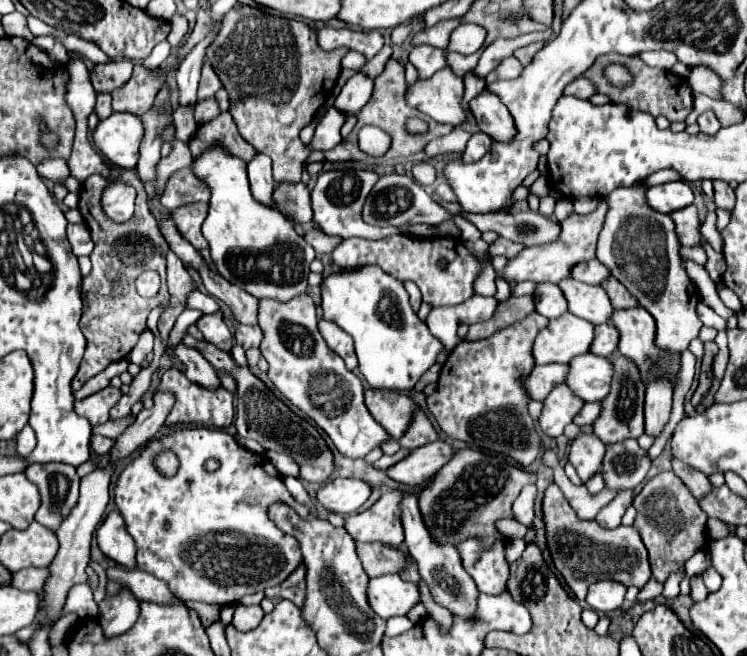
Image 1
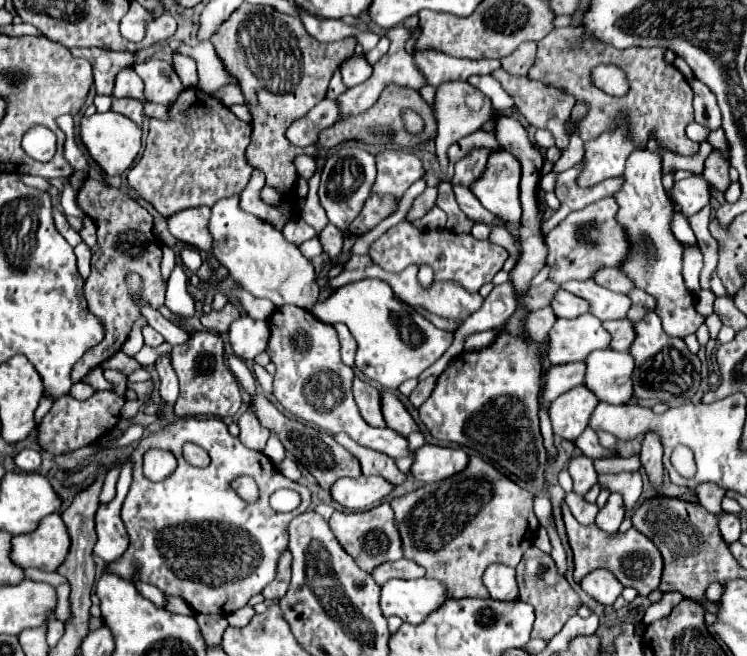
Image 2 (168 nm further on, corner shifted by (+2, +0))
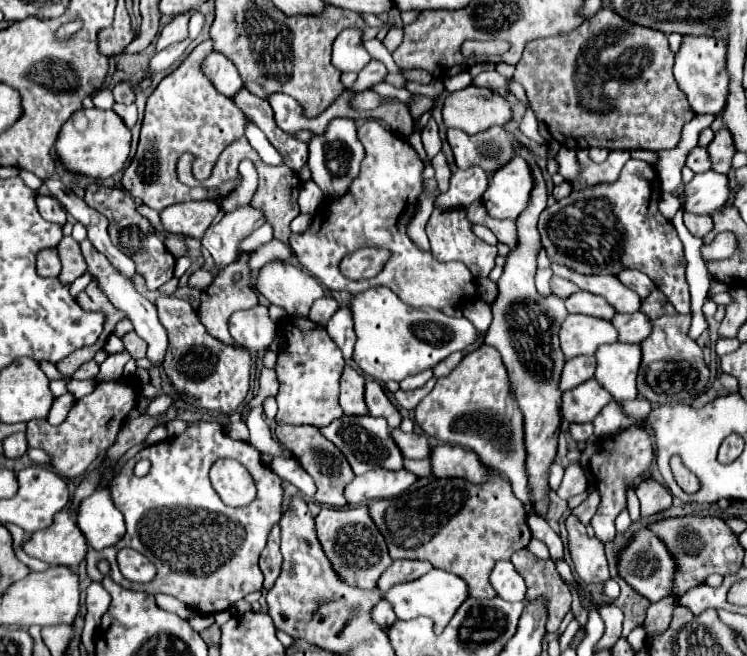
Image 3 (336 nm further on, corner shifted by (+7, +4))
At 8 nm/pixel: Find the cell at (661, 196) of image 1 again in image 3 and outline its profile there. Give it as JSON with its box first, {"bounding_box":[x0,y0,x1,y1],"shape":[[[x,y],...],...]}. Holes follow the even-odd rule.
{"bounding_box":[685,171,729,213],"shape":[[[715,171],[695,175],[685,185],[685,211],[713,213],[725,205],[729,197],[729,179]]]}

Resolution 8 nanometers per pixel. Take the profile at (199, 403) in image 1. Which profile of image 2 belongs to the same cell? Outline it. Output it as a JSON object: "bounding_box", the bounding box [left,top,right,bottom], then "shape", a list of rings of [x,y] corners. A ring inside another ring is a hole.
{"bounding_box":[172,331,242,417],"shape":[[[190,331],[188,341],[172,347],[172,365],[180,381],[180,395],[174,405],[178,417],[186,415],[216,415],[216,417],[232,417],[242,405],[240,387],[236,377],[228,369],[224,361],[224,341],[220,335],[202,331]]]}

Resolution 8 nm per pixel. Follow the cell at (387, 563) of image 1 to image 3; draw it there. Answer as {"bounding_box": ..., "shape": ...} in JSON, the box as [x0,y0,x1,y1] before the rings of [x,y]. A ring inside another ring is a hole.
{"bounding_box":[379,559,433,593],"shape":[[[409,559],[393,561],[393,565],[387,571],[383,571],[383,575],[379,577],[379,591],[383,593],[395,583],[419,579],[421,575],[425,575],[431,569],[433,569],[433,565],[429,561],[409,561]]]}

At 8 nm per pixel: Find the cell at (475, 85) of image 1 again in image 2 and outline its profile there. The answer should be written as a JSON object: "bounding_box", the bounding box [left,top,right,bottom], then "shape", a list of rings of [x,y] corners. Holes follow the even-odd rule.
{"bounding_box":[414,51,500,87],"shape":[[[416,51],[414,59],[428,83],[434,87],[444,81],[466,81],[470,75],[490,75],[500,69],[500,61],[456,59],[444,53],[440,55],[440,51]]]}

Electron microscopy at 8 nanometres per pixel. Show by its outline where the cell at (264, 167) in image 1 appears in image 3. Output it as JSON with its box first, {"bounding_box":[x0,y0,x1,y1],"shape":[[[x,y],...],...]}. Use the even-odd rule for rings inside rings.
{"bounding_box":[201,205,265,271],"shape":[[[243,205],[225,213],[225,217],[219,223],[211,225],[201,243],[213,255],[215,269],[219,271],[231,261],[235,261],[239,241],[251,235],[251,231],[259,229],[263,223],[265,223],[263,211],[251,205]]]}

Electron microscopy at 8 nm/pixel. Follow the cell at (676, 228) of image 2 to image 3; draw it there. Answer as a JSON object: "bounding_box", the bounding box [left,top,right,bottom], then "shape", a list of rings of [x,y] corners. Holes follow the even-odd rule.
{"bounding_box":[659,193,681,221],"shape":[[[661,193],[661,197],[659,197],[659,211],[661,211],[661,215],[665,219],[671,221],[679,209],[681,209],[681,199],[677,195]]]}

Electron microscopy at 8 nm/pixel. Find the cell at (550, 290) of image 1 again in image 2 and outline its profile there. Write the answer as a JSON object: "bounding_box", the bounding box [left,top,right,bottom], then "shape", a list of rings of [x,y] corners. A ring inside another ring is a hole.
{"bounding_box":[552,291,588,317],"shape":[[[558,291],[554,301],[552,301],[554,313],[556,317],[580,317],[584,313],[588,313],[588,301],[586,299],[578,299],[576,295],[570,295],[568,291]]]}

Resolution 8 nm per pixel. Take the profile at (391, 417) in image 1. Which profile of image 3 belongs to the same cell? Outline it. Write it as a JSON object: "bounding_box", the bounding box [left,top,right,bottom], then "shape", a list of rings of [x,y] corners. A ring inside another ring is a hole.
{"bounding_box":[341,367,369,415],"shape":[[[345,367],[341,375],[341,407],[347,415],[369,415],[365,405],[365,377],[351,367]]]}

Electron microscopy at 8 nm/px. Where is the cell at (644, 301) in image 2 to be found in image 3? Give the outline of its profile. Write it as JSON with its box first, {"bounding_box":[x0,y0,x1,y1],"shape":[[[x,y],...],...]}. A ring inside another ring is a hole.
{"bounding_box":[639,289,675,319],"shape":[[[659,289],[651,291],[649,297],[641,299],[641,309],[639,311],[645,313],[645,315],[649,315],[651,319],[657,319],[659,315],[667,315],[667,313],[673,315],[675,313],[675,309],[671,307],[671,303],[667,303],[665,295]]]}

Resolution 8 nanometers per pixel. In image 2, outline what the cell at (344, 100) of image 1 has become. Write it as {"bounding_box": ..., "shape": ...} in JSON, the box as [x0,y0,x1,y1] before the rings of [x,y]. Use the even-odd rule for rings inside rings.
{"bounding_box":[340,55,372,87],"shape":[[[352,55],[348,57],[342,67],[340,67],[340,73],[342,73],[342,81],[346,87],[356,87],[360,83],[364,83],[368,79],[368,75],[372,75],[372,65],[364,59],[364,55]]]}

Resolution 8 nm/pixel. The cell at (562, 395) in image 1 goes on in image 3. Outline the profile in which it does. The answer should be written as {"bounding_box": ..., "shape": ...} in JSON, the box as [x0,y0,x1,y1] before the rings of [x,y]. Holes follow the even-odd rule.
{"bounding_box":[561,379,611,423],"shape":[[[589,379],[575,389],[569,389],[561,397],[561,415],[567,423],[589,423],[611,401],[611,395]]]}

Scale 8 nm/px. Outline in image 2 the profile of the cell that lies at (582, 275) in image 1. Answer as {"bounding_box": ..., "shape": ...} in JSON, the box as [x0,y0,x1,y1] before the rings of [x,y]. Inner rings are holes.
{"bounding_box":[594,269,634,293],"shape":[[[600,269],[594,275],[594,281],[612,289],[612,291],[618,291],[618,293],[630,293],[634,289],[632,279],[620,269]]]}

